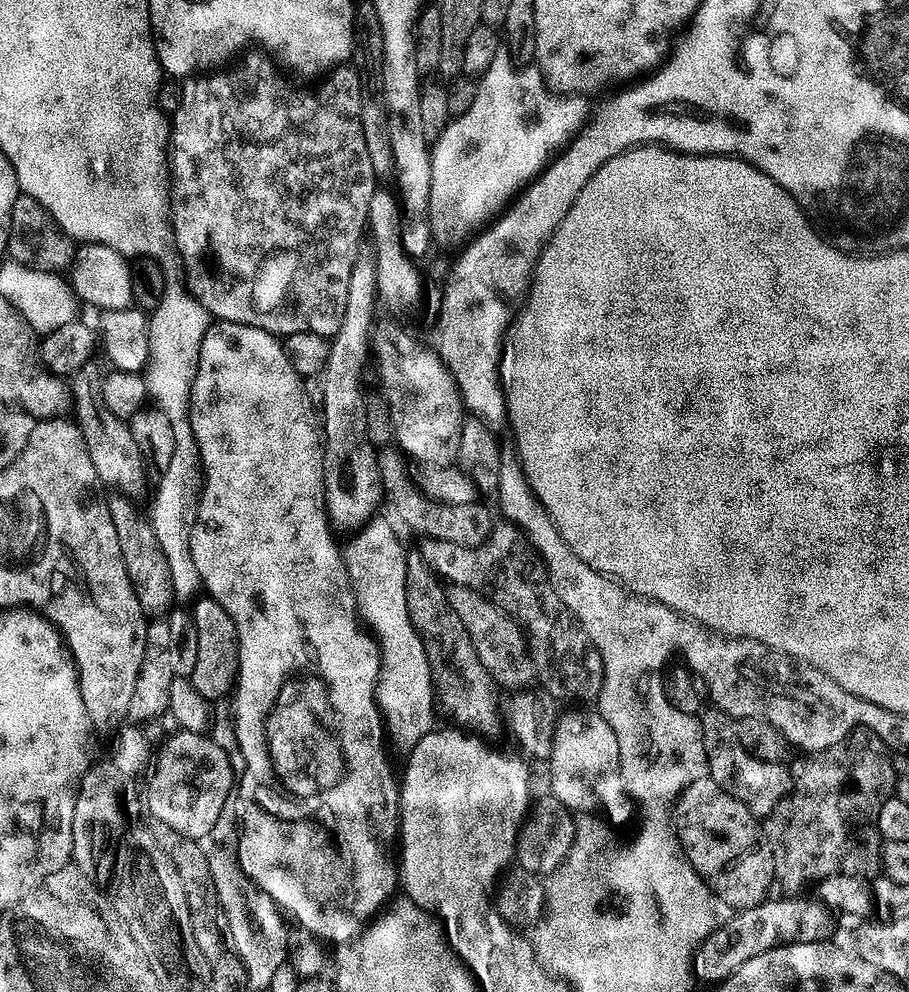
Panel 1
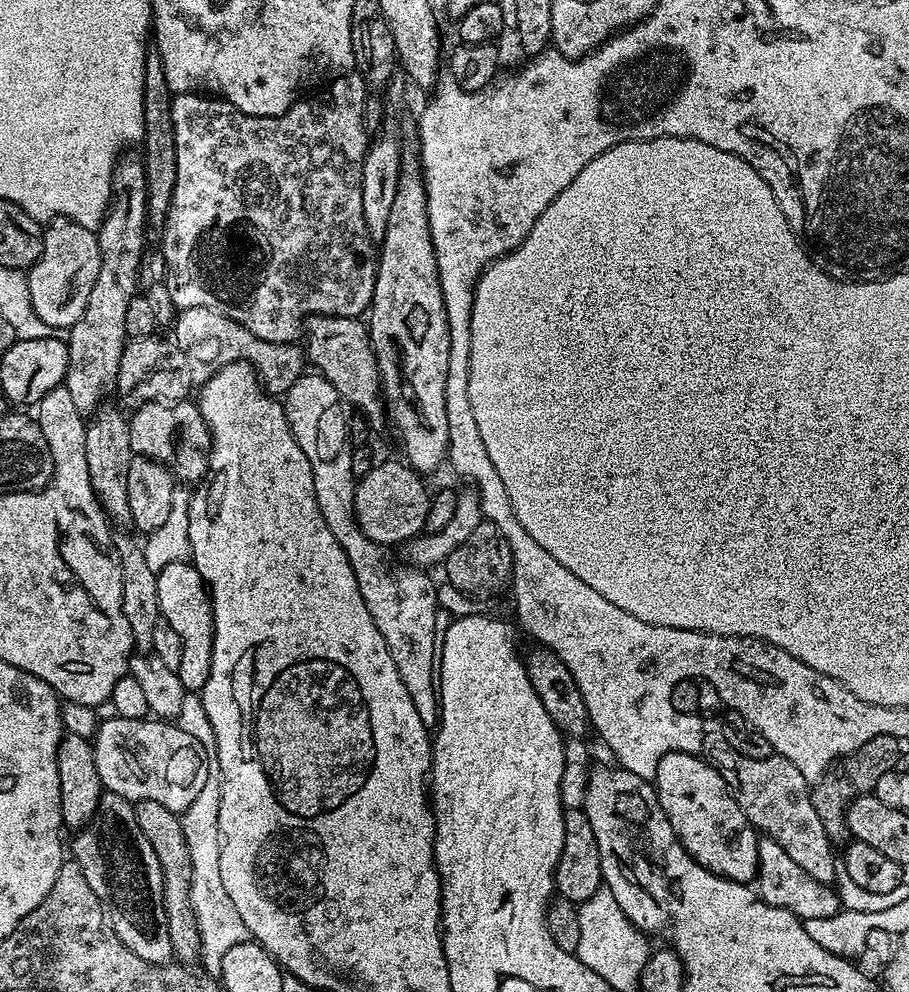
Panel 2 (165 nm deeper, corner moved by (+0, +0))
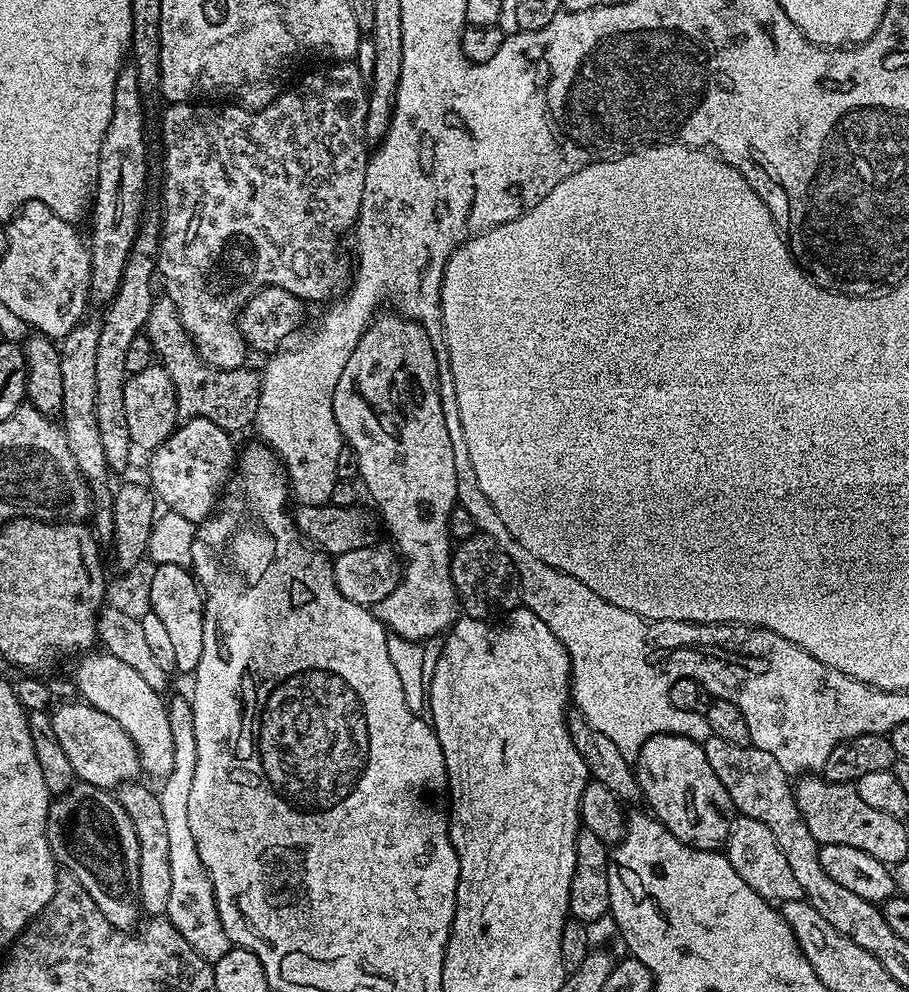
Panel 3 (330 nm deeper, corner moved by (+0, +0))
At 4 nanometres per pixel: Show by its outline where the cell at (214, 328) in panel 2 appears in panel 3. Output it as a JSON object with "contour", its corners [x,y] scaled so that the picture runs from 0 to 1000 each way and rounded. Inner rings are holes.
{"contour":[[[183,296],[171,299],[165,308],[161,338],[167,346],[171,362],[185,374],[194,390],[194,413],[202,423],[227,421],[235,429],[244,429],[252,438],[261,438],[276,428],[286,408],[286,379],[261,369],[239,373],[216,355],[216,346],[198,323],[198,315]]]}

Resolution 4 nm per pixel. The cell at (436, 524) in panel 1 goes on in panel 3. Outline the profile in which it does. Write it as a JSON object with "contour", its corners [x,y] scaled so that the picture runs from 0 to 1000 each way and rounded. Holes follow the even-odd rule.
{"contour":[[[512,540],[515,541],[501,549],[497,558],[497,586],[509,620],[520,621],[523,625],[540,626],[573,612],[572,580],[568,577],[568,568],[561,558],[557,558],[557,554],[552,554],[552,550],[541,540]]]}

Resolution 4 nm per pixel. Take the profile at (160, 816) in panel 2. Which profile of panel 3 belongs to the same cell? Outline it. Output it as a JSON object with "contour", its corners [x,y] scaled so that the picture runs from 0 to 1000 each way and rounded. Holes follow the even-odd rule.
{"contour":[[[154,789],[133,790],[125,801],[132,807],[134,817],[143,821],[147,841],[152,841],[152,901],[155,916],[164,924],[176,925],[184,920],[187,909],[187,848],[183,842],[183,825],[178,825],[177,803],[171,802],[161,791]]]}

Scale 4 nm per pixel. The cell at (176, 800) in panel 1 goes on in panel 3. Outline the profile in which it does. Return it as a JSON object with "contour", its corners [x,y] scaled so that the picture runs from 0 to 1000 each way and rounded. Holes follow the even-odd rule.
{"contour":[[[75,708],[62,714],[55,720],[56,732],[73,764],[77,766],[79,780],[85,787],[127,796],[155,781],[154,761],[143,740],[139,740],[121,720],[112,720],[112,716],[91,708]]]}

